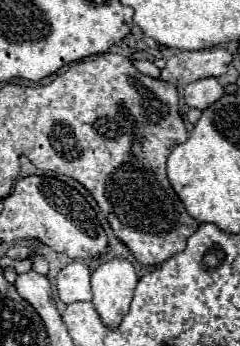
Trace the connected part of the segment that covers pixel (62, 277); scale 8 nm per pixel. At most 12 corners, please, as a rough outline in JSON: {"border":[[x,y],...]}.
{"border":[[67,264],[57,276],[63,304],[91,300],[89,268]]}

